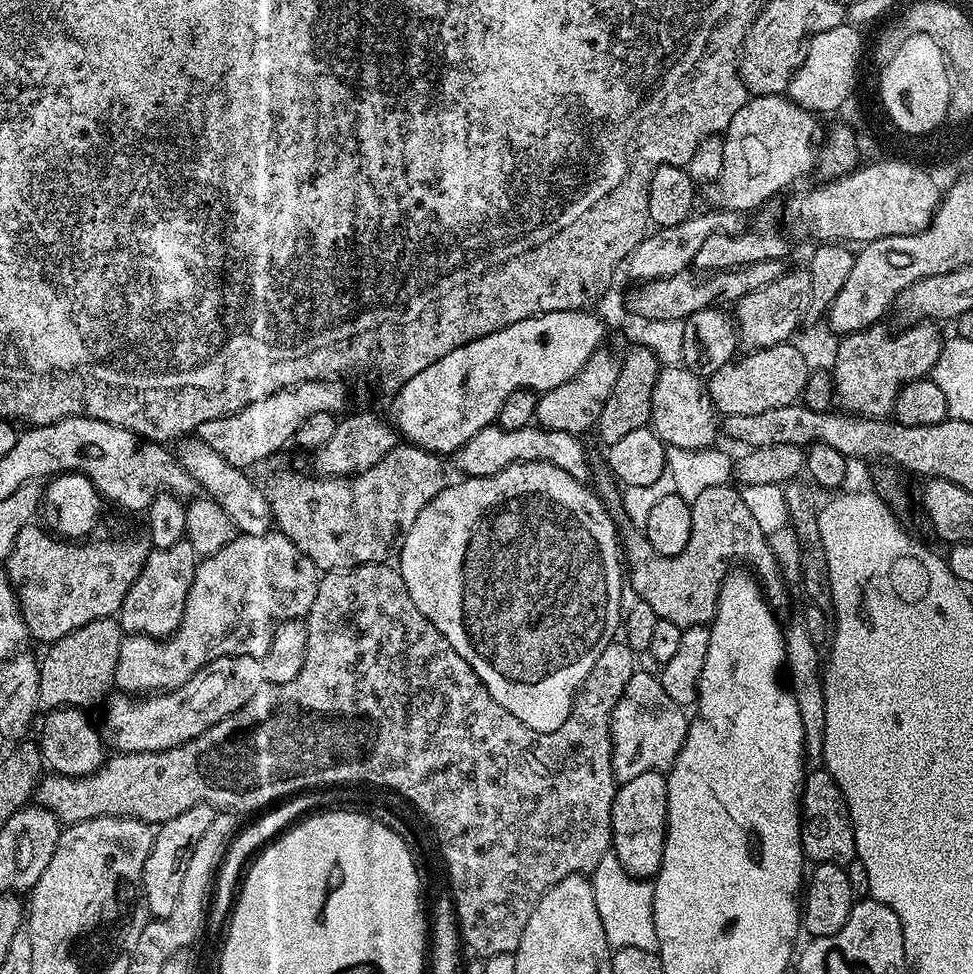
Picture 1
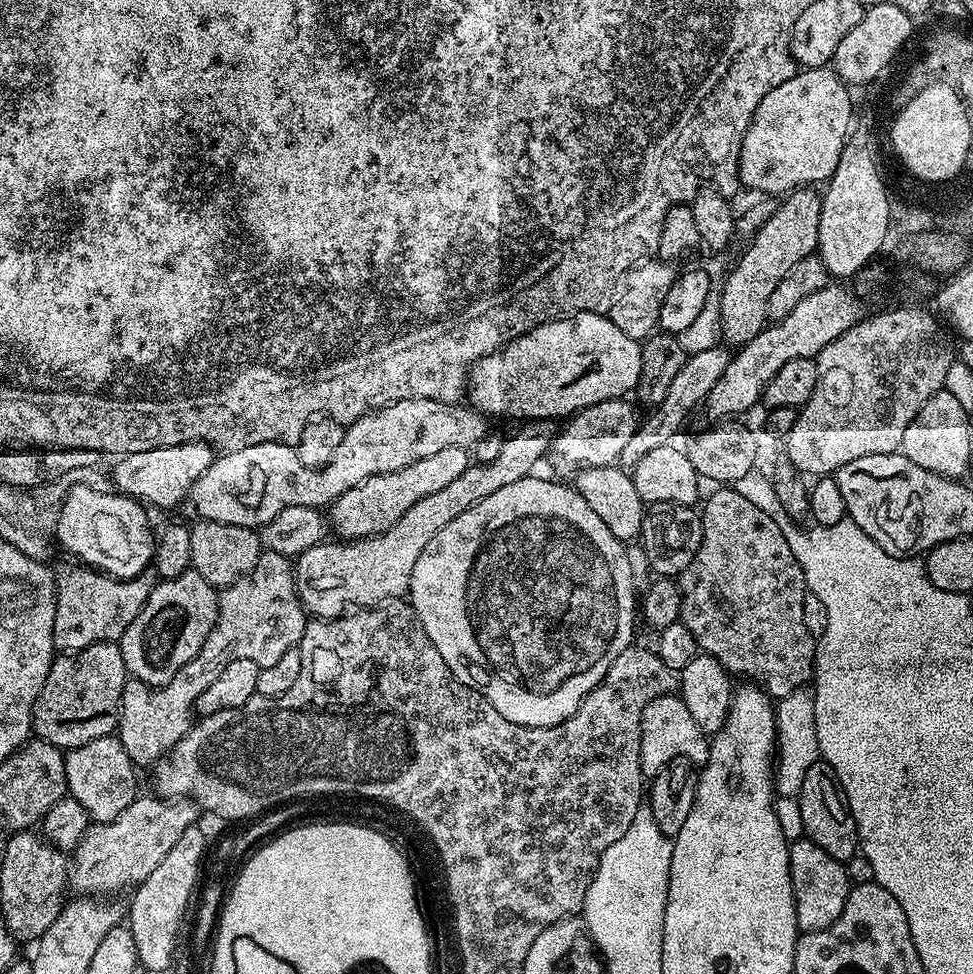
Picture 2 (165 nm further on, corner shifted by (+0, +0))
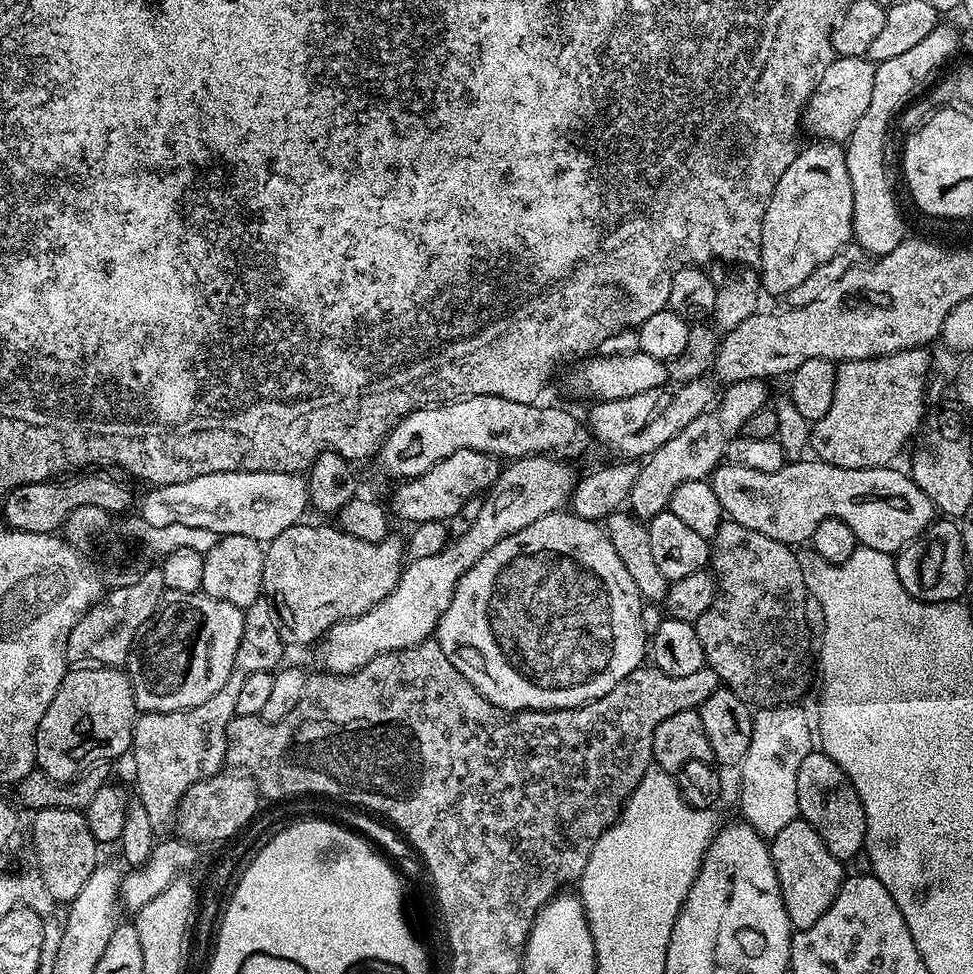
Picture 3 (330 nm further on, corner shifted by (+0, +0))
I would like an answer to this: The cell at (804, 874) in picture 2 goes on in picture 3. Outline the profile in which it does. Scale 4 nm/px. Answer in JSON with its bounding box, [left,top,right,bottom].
[770,818,846,930]

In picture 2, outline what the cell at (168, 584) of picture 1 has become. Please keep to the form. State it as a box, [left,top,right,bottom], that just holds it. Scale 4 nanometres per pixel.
[118,570,220,688]

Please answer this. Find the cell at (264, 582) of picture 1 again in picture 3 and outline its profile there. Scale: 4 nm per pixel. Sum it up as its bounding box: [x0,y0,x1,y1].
[130,598,285,830]

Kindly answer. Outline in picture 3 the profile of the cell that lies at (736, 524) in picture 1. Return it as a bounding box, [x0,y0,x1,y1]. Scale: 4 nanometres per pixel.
[695,519,814,709]

